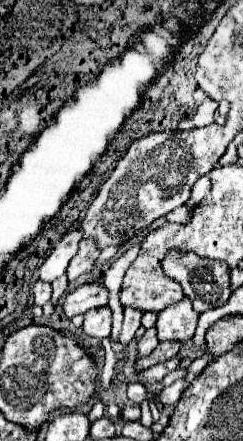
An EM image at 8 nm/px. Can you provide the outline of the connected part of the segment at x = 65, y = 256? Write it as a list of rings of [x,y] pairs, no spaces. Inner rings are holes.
[[[80,228],[64,234],[64,238],[54,246],[52,254],[46,258],[46,262],[40,268],[40,280],[42,282],[50,284],[66,272],[66,266],[70,264],[72,256],[76,254],[80,240],[82,240],[82,230]]]

